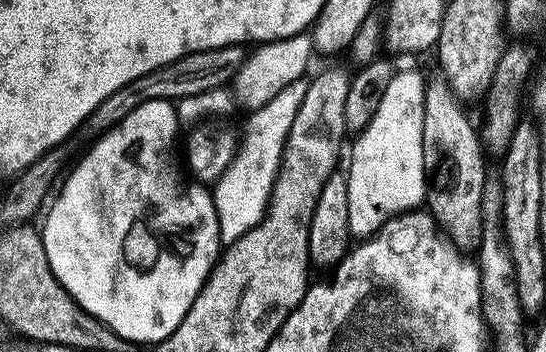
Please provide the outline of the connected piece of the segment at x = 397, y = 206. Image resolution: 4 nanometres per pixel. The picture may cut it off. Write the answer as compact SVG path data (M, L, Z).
M410 70L397 71L380 105L372 116L372 120L355 137L357 138L350 156L350 166L346 168L348 182L348 202L370 202L374 210L386 210L382 214L382 221L394 218L398 214L405 214L409 210L417 209L426 197L428 189L428 175L423 160L423 110L424 92L426 91L425 77Z

